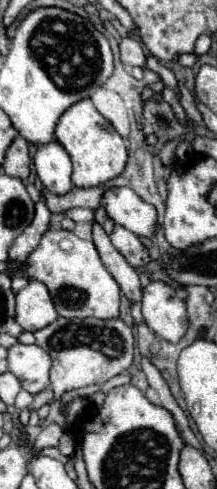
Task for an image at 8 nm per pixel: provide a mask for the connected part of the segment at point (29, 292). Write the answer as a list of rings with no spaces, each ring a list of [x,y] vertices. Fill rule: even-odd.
[[[30,280],[26,288],[16,292],[16,322],[30,332],[36,332],[48,324],[52,324],[58,314],[48,294],[48,288],[38,282]]]

